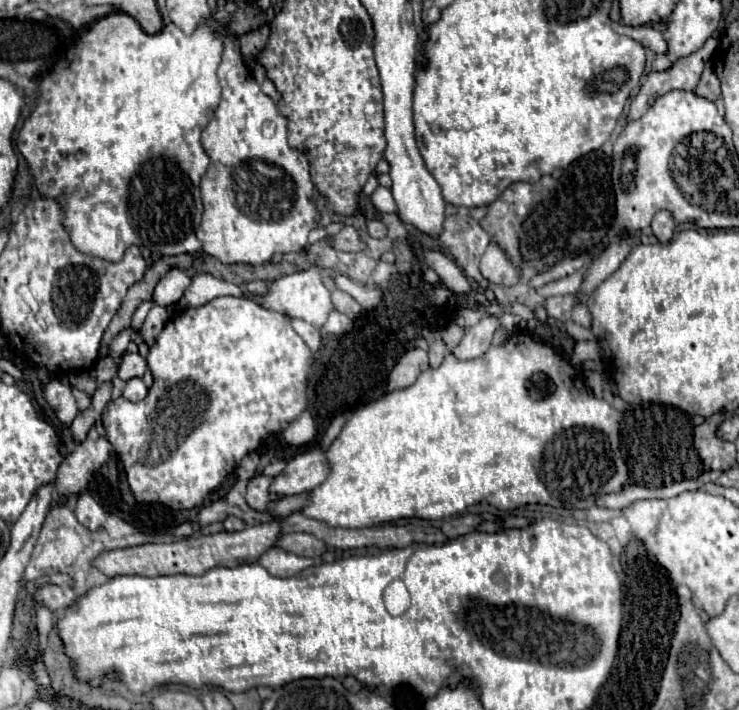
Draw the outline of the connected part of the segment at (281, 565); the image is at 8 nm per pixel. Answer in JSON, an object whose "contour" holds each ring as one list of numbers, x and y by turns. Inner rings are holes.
{"contour":[[271,548,259,558,259,564,269,574,279,576,279,578,287,578,287,576,295,576,297,572,301,572,305,568,311,568,315,562,313,562,313,558,303,558,303,556,291,554,283,548]]}

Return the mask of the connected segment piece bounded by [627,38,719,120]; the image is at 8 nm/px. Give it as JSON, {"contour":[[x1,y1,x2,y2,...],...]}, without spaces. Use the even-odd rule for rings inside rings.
{"contour":[[709,38,705,42,703,50,697,50,695,54,691,54,691,58,683,58,683,62,675,62,675,66,671,66,671,70,651,72,647,76,645,84,641,86,639,94,631,102,627,120,641,118,659,96,663,96,671,90,695,90,699,76,703,72,703,66,707,60,711,60,717,44,719,42,715,38]]}

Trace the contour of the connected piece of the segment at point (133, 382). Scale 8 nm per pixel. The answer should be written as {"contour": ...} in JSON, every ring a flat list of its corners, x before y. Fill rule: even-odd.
{"contour":[[131,378,123,390,123,396,131,402,141,402,147,396,147,388,141,378]]}

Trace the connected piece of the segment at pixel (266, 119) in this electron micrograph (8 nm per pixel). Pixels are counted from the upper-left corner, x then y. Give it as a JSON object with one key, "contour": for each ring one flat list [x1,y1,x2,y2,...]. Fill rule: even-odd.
{"contour":[[231,36,225,38,223,60,217,68,217,76,221,84,221,102,201,136,201,144,211,164,201,178,203,224,197,230,197,238,203,242,203,250,223,264,245,262,257,266,271,260,275,252,295,252,307,244,309,228,315,228,317,222,317,210,311,202,313,182,303,154,287,146,287,120,277,112,275,102,261,92,251,70,235,50]]}

